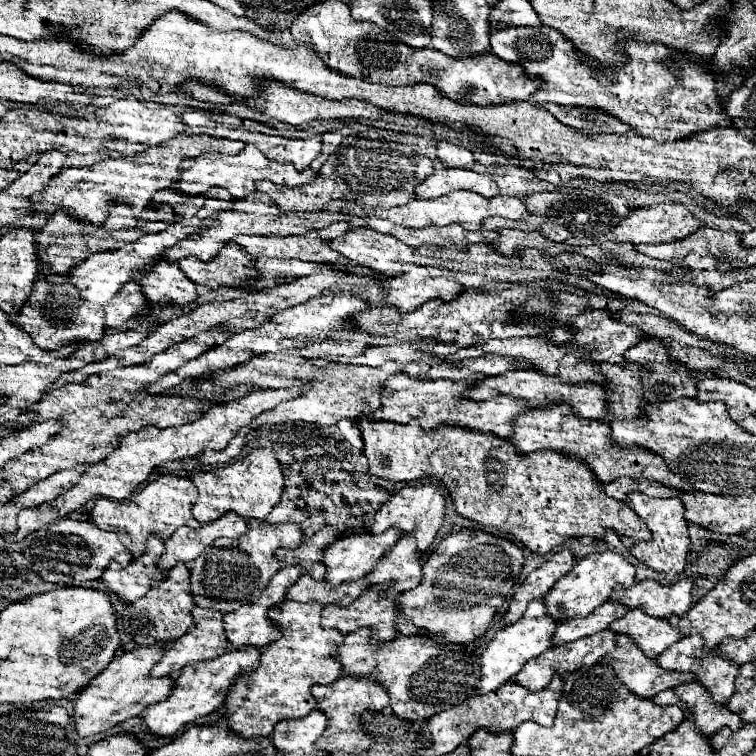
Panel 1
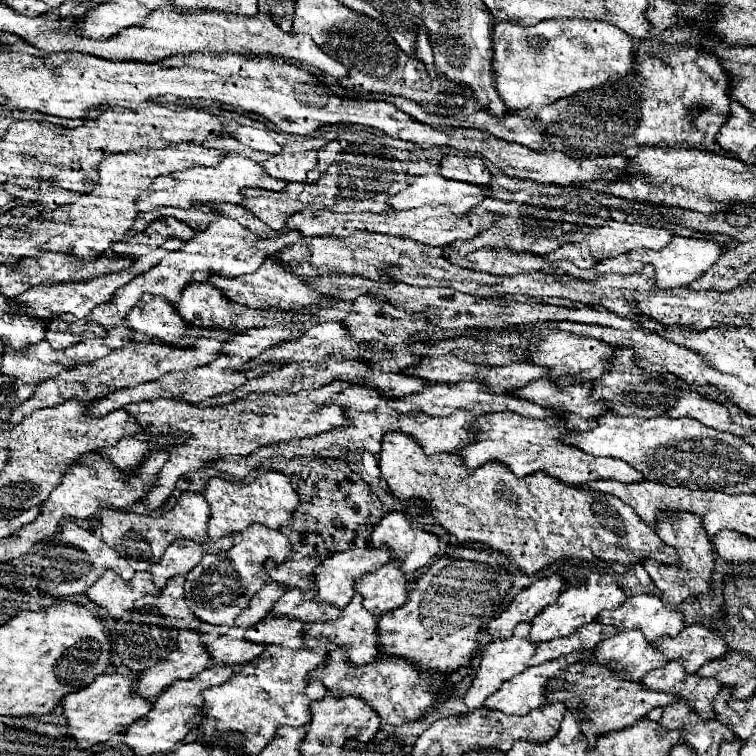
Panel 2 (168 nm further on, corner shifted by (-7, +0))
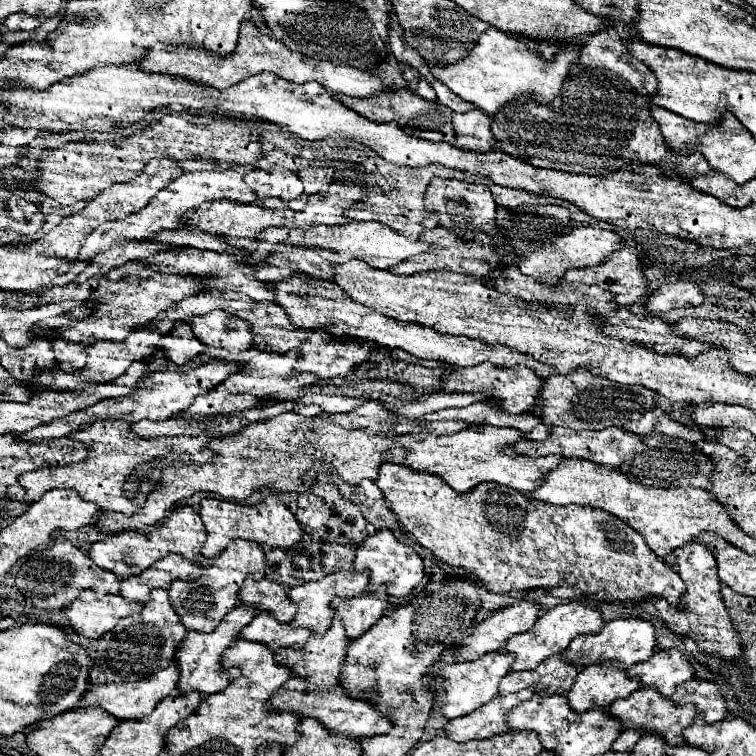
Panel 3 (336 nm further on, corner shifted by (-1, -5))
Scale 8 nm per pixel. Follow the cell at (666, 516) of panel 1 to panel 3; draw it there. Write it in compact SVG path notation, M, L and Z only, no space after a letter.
M695 541L679 547L675 551L675 557L677 557L677 573L681 575L687 587L687 593L683 595L685 603L683 603L683 609L675 609L665 599L653 599L653 605L659 611L659 617L673 633L693 639L699 651L711 653L727 663L739 663L743 659L743 641L737 629L733 627L731 617L725 609L723 597L721 597L721 581L717 577L715 557L711 555L711 551L707 551L707 547L701 547Z

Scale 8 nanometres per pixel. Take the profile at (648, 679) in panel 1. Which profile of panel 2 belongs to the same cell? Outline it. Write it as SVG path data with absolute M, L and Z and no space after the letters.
M587 660L587 662L575 662L557 678L557 682L551 682L549 686L549 702L559 700L563 702L569 710L575 710L579 706L587 706L587 718L581 722L581 732L587 736L589 746L595 744L595 738L599 734L607 734L613 730L621 730L625 726L631 726L637 718L643 718L649 710L655 706L669 706L669 702L677 700L677 694L671 692L651 692L643 682L639 680L627 680L619 678L619 672L599 664L597 660Z

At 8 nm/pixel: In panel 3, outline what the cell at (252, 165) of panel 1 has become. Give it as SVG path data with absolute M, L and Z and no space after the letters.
M197 171L197 173L181 173L175 181L171 181L163 191L159 191L147 207L143 207L137 213L127 215L123 221L113 221L113 223L103 223L99 225L83 243L79 259L87 261L93 259L95 255L107 251L113 243L123 241L123 239L133 239L133 241L149 241L157 237L165 229L175 229L179 225L179 217L187 211L193 209L199 203L205 201L217 201L217 199L227 199L235 203L253 203L255 197L251 195L251 189L247 183L243 183L243 177L237 171Z

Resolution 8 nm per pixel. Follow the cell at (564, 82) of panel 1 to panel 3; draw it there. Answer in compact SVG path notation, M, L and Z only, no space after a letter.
M489 27L479 37L475 49L465 59L453 65L443 65L443 67L431 65L431 63L427 65L431 75L437 81L445 83L455 95L493 115L503 103L511 101L511 97L515 95L531 95L541 105L557 97L565 77L569 75L573 61L579 57L577 45L557 45L557 47L559 51L555 55L555 61L547 65L535 51L529 51L529 43L509 37L507 33L501 33L495 27Z

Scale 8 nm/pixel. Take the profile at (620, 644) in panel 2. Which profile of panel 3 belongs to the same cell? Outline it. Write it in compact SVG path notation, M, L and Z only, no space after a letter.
M585 667L567 693L569 707L575 713L609 707L615 699L623 699L631 695L631 691L637 691L637 685L637 679L627 679L627 673L615 667Z

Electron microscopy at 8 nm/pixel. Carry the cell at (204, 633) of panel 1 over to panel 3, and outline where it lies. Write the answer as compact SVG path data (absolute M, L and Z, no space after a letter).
M173 661L167 669L161 669L155 675L151 675L147 679L139 679L135 683L111 683L111 685L109 683L101 683L101 685L91 685L89 691L83 693L83 697L79 699L75 709L101 707L103 711L107 711L117 721L129 721L129 719L137 721L137 719L147 717L161 699L165 699L169 695L175 695L175 679L179 679L179 673L175 671L175 661Z

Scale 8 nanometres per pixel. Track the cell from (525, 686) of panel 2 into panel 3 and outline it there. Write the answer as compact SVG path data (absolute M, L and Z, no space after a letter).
M519 691L519 695L507 695L507 697L497 695L471 715L449 721L443 727L443 733L445 737L457 743L467 743L471 739L489 739L507 733L507 711L517 707L521 701L527 701L529 697L531 691Z

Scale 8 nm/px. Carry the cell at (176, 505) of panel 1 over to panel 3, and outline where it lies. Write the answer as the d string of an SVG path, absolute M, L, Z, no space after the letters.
M175 507L169 513L169 517L161 523L161 527L157 527L157 529L153 529L153 533L149 533L149 537L141 535L137 531L115 533L103 541L93 543L87 555L91 557L91 561L95 561L97 567L111 571L119 579L125 579L125 577L143 573L145 569L151 567L151 563L167 557L169 553L177 553L191 563L205 563L205 559L201 555L203 543L205 543L205 527L201 523L201 517L195 513L195 509L193 507Z

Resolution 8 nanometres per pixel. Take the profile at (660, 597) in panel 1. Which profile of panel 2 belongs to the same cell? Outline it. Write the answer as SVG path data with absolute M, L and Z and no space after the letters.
M657 594L631 596L625 604L613 610L603 610L597 620L613 624L619 630L641 628L643 634L653 640L663 634L679 634L685 628L683 612L665 604Z

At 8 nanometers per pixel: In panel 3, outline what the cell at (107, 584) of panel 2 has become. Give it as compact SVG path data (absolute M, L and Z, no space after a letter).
M83 591L65 609L65 619L77 635L83 635L87 639L99 639L105 633L113 631L121 617L133 615L141 607L141 603L123 601L121 595L105 595L103 599L95 599L91 591Z

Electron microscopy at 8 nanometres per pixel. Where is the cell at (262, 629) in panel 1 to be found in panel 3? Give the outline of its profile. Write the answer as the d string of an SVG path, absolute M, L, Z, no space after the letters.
M235 607L229 615L225 615L219 625L215 627L215 630L211 633L197 633L197 631L189 631L183 641L179 643L177 647L177 653L175 653L175 661L177 661L177 669L179 669L179 681L177 681L177 693L179 695L187 695L191 691L197 691L197 693L205 693L205 695L211 695L211 693L217 693L217 691L223 691L231 679L239 677L239 669L231 669L227 673L221 673L219 671L219 659L223 651L230 647L233 642L238 639L239 631L257 615L257 611L251 611L251 607Z

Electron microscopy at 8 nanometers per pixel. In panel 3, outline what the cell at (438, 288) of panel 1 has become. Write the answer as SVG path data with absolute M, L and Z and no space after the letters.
M317 329L317 331L311 331L309 339L301 343L299 347L299 363L295 367L295 373L313 373L317 375L319 379L333 379L333 377L355 377L355 379L367 379L367 373L377 367L377 365L385 365L383 363L383 353L381 351L367 351L367 347L357 347L359 343L333 343L331 341L331 335L323 329Z

